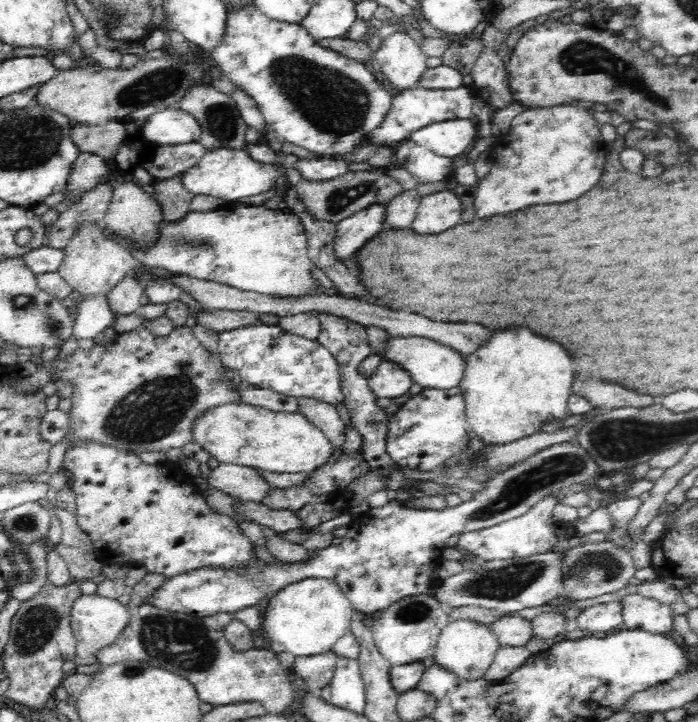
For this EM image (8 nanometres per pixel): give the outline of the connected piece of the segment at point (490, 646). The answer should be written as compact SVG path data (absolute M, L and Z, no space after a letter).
M450 620L441 630L432 656L435 664L447 673L453 673L464 681L478 681L485 677L486 672L494 663L497 650L501 647L497 636L492 634L489 625L479 622Z

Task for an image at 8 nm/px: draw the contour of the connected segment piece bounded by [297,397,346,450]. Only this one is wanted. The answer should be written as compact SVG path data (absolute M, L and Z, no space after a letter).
M298 397L298 412L303 414L314 426L319 427L329 437L329 441L339 450L344 444L344 422L340 419L334 405L315 398Z

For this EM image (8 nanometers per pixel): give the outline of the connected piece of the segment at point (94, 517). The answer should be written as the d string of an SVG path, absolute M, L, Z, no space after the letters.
M102 444L77 445L64 454L62 468L70 477L75 494L76 521L92 540L93 553L103 565L126 567L142 565L148 573L163 574L170 579L199 567L238 567L256 562L252 541L242 534L235 518L220 514L193 491L194 477L186 473L179 460L167 458L158 465L144 463L128 450Z

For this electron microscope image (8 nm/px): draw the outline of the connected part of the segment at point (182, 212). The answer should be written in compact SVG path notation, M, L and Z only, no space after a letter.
M182 175L169 180L153 181L153 197L162 205L163 222L178 222L190 212L194 194L183 187Z

